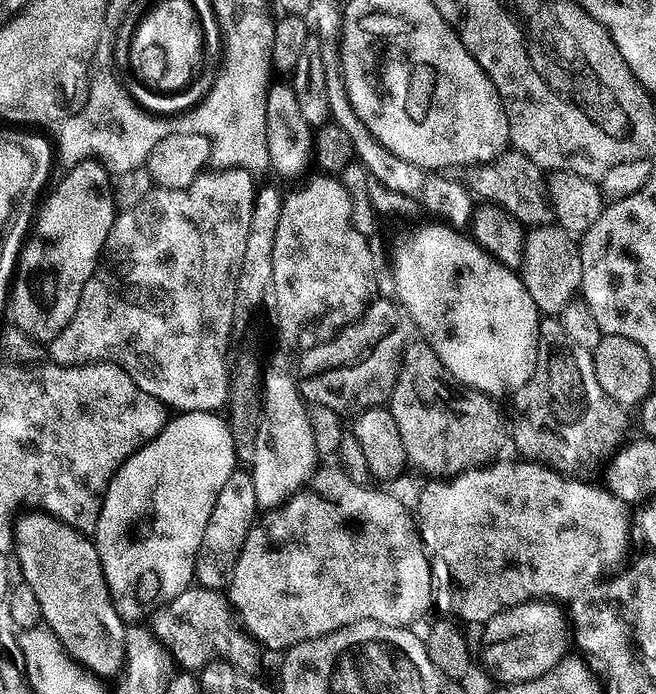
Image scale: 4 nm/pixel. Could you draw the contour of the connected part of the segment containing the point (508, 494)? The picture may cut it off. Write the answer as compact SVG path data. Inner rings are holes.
M520 458L515 464L512 460L499 460L485 463L483 466L467 468L465 472L460 472L451 478L429 479L427 481L429 484L421 490L420 497L416 500L416 508L414 507L414 519L421 545L440 559L441 566L448 571L448 576L452 579L452 608L457 612L455 615L461 621L469 620L476 626L483 626L487 620L494 618L494 614L498 614L502 610L510 610L519 604L572 601L578 594L582 594L587 588L597 584L605 573L615 569L621 563L619 560L627 554L628 540L630 541L630 512L624 509L627 508L625 501L619 500L613 492L609 492L605 487L599 486L600 488L598 488L594 484L587 484L584 480L571 480L570 477L555 472L552 469L555 467L544 462Z

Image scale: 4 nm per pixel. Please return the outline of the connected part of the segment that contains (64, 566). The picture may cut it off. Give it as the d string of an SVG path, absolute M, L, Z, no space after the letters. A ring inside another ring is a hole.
M36 512L28 515L16 530L14 553L20 563L23 583L34 590L38 602L42 606L42 621L57 636L69 655L97 678L104 676L119 677L125 671L126 656L126 622L118 614L112 601L110 590L106 586L106 578L102 570L102 562L98 558L95 543L85 533L55 520L47 513Z

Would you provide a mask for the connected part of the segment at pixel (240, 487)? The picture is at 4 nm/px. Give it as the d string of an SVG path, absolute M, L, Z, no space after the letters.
M237 470L230 478L226 478L226 486L222 486L222 494L218 494L218 502L214 502L210 522L206 522L206 530L202 534L202 546L196 555L194 573L195 583L199 587L227 589L234 574L234 566L238 562L238 554L246 542L246 534L250 534L257 519L258 505L251 471Z

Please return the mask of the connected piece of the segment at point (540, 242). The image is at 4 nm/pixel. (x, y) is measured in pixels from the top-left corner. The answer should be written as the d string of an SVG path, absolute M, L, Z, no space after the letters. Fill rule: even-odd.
M545 226L529 231L524 238L522 279L534 306L548 318L559 314L572 300L577 299L582 282L582 258L579 243L559 226Z

